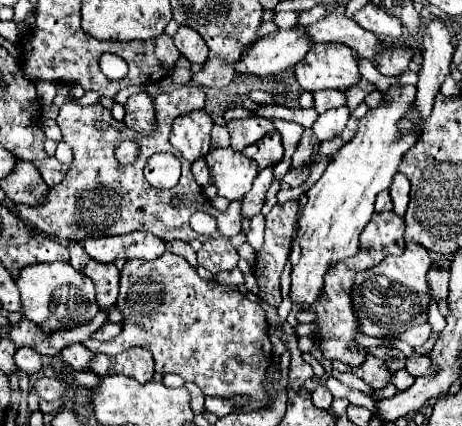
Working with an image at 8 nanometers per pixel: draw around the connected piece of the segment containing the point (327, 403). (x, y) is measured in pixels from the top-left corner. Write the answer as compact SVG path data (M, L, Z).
M315 379L315 391L311 393L311 399L313 399L313 403L315 403L319 409L329 409L329 407L331 407L331 401L333 401L333 395L331 395L331 391L329 391L325 385L321 385L321 383Z

